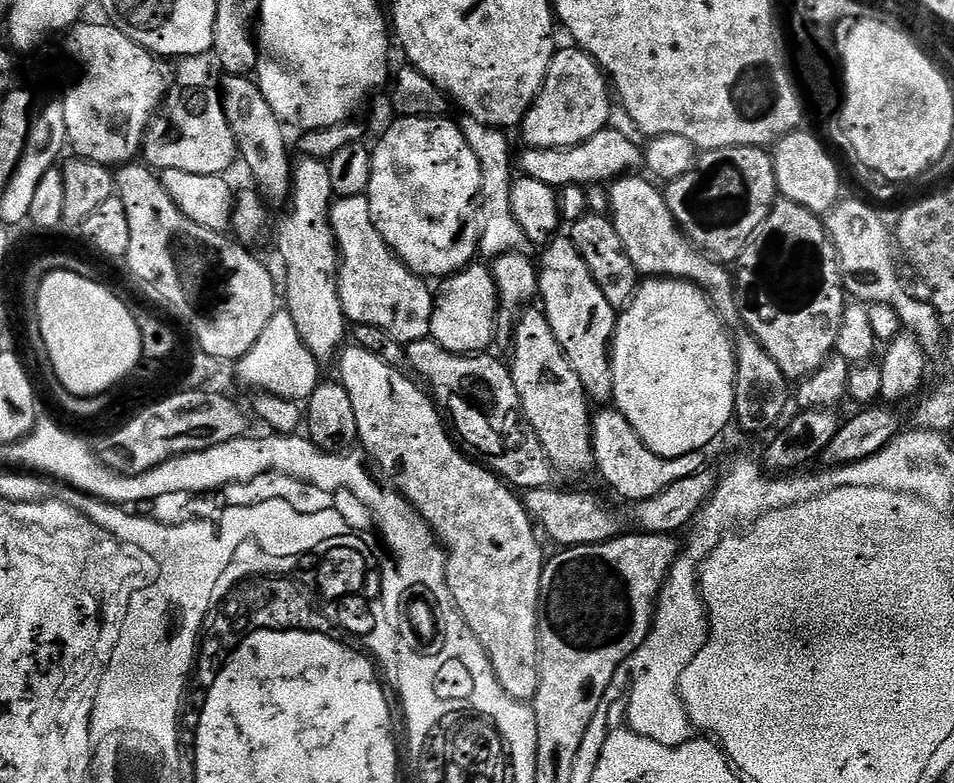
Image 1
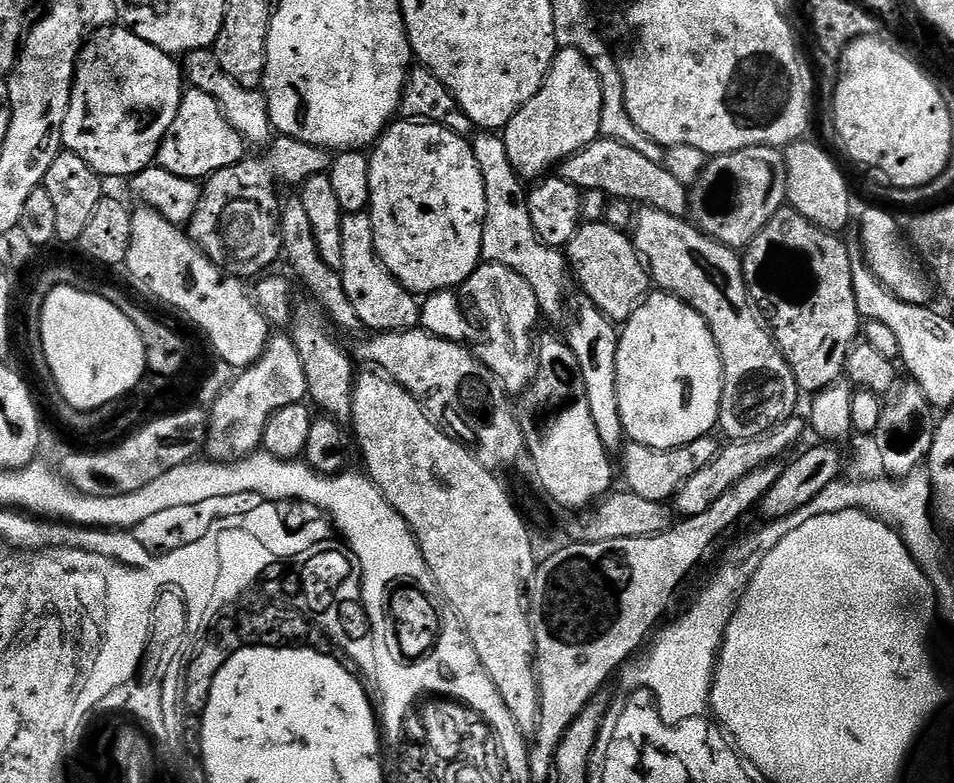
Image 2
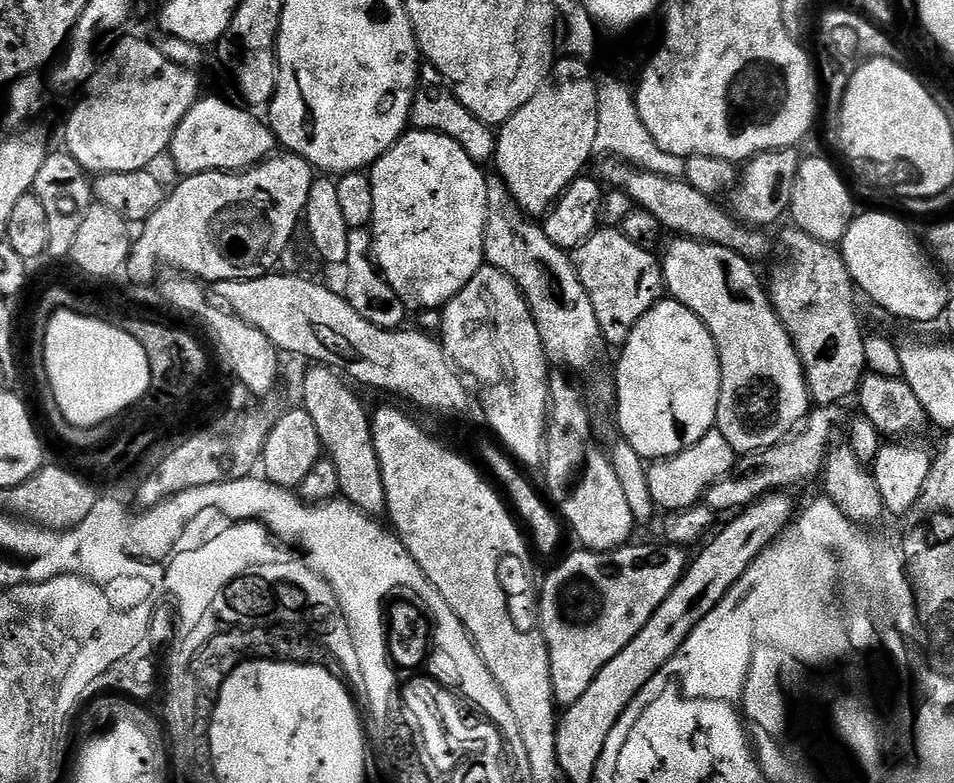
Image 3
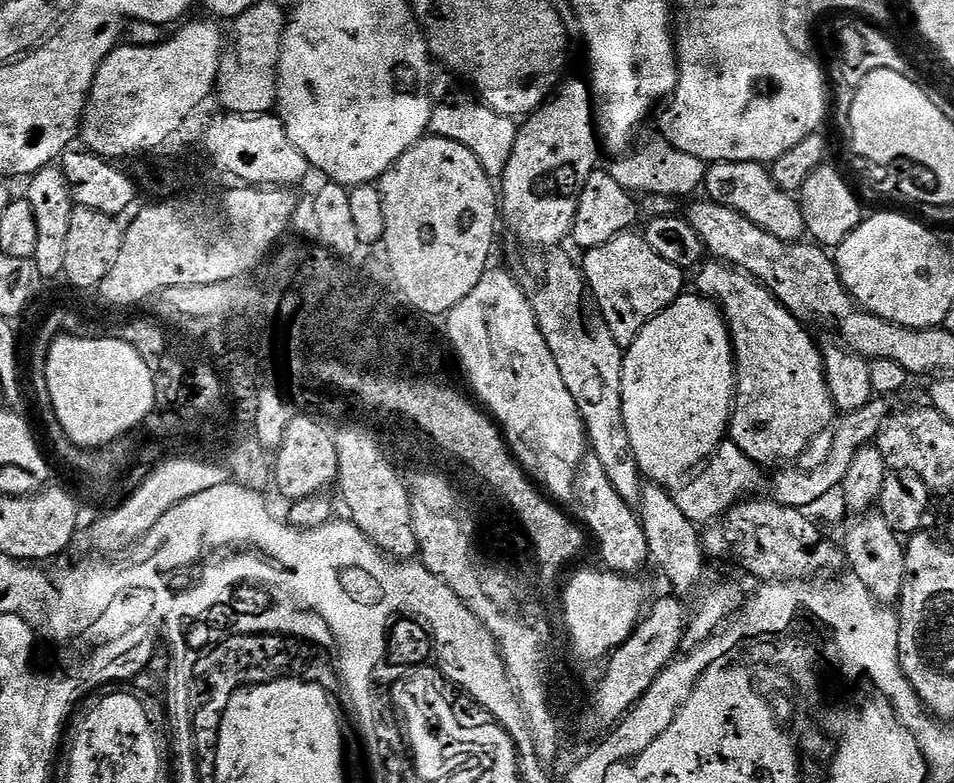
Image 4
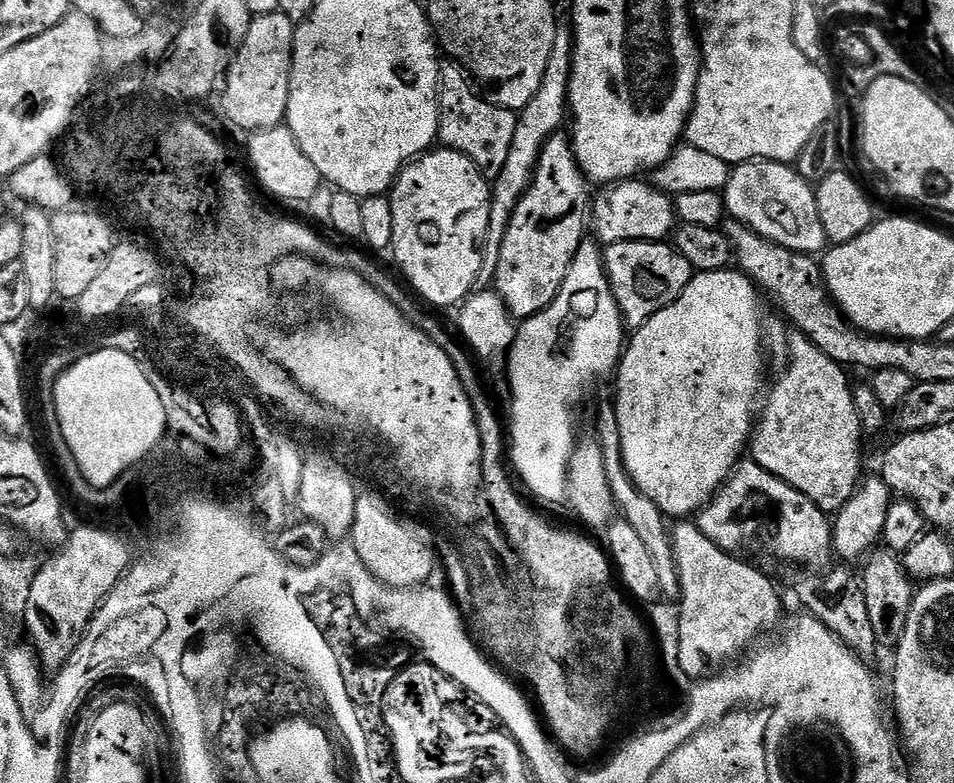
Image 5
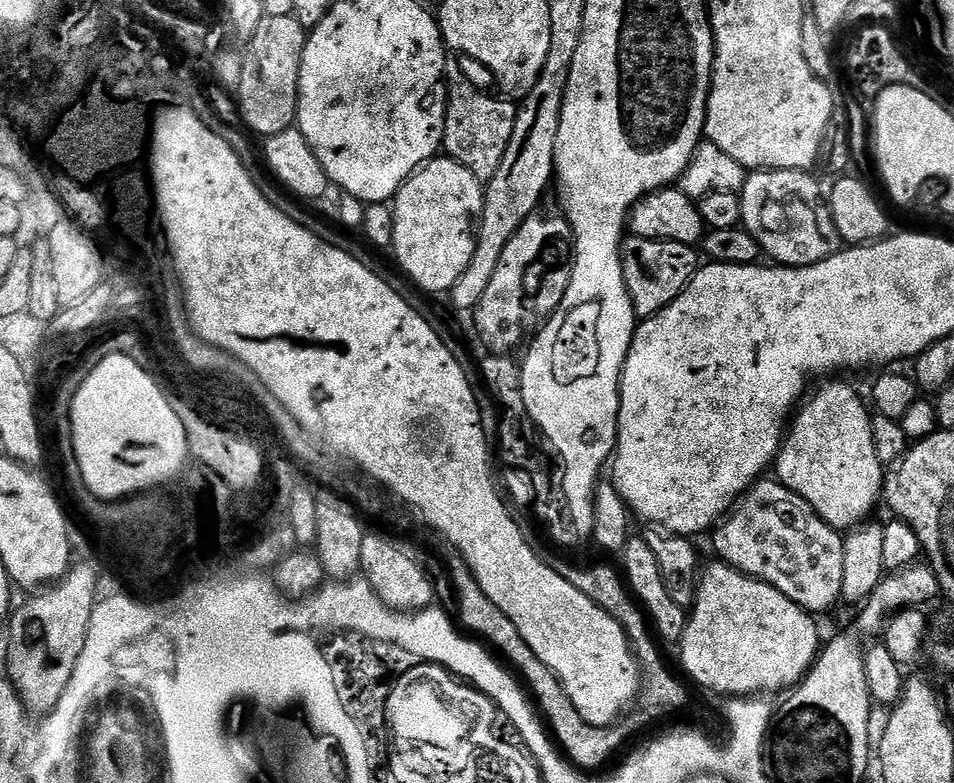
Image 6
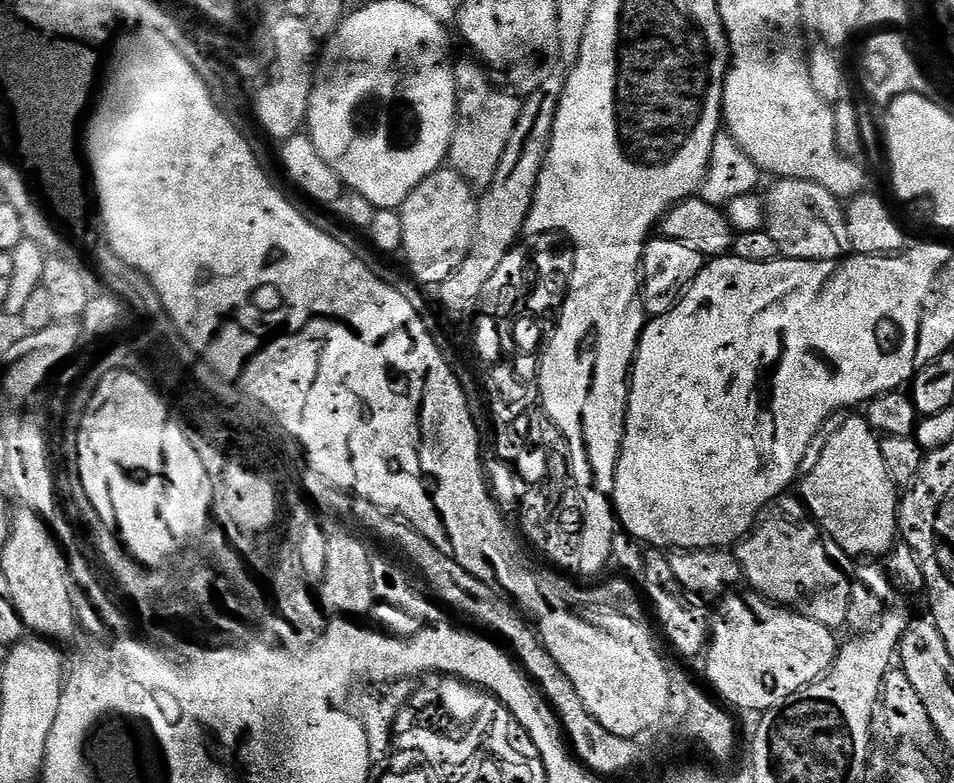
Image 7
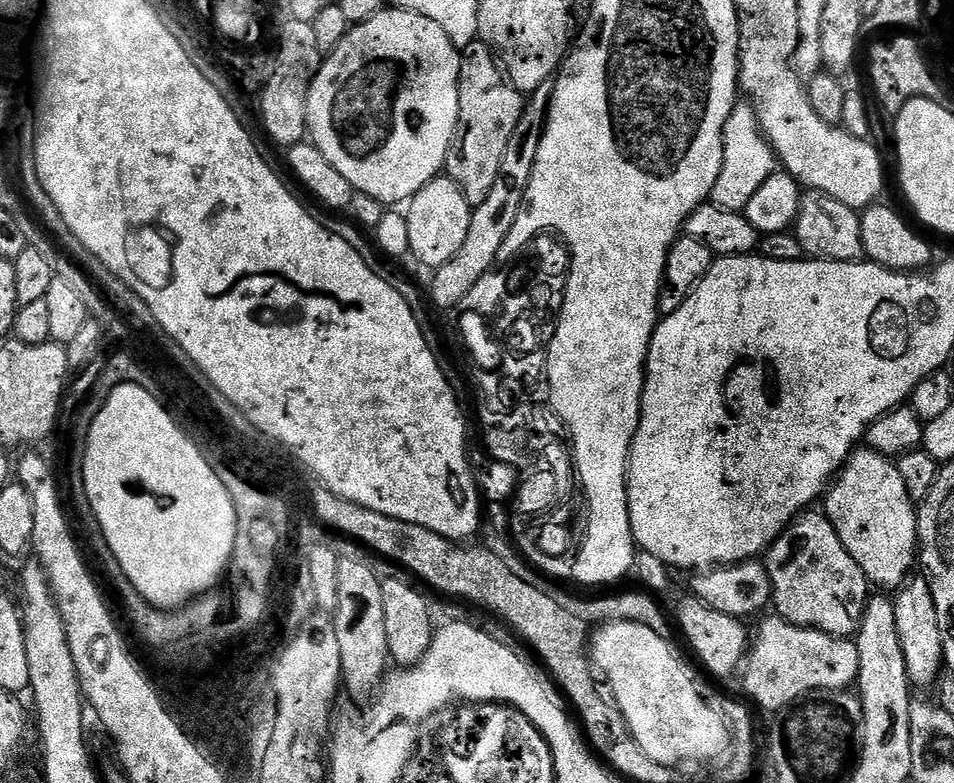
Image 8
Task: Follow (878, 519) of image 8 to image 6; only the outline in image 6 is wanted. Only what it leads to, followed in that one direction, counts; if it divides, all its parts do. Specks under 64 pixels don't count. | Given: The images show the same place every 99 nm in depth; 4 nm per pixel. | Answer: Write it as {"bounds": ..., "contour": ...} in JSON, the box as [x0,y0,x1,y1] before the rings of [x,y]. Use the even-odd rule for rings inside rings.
{"bounds":[774,378,886,530],"contour":[[[840,378],[833,380],[836,380],[833,384],[822,385],[795,409],[784,443],[780,445],[780,452],[774,461],[774,476],[791,492],[798,493],[831,528],[851,530],[865,523],[871,517],[868,515],[875,510],[876,503],[881,503],[886,468],[878,462],[878,454],[874,454],[869,405],[865,401],[864,405],[859,394],[850,385],[843,384]]]}

